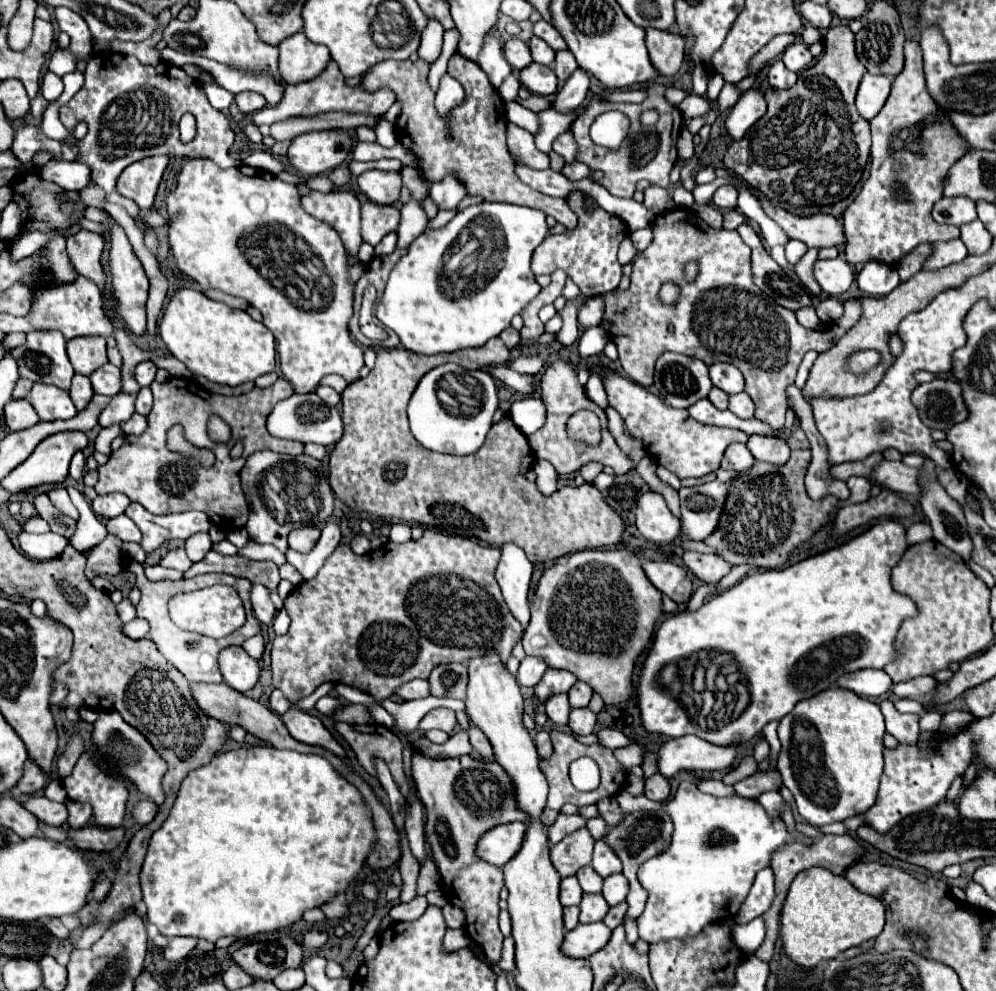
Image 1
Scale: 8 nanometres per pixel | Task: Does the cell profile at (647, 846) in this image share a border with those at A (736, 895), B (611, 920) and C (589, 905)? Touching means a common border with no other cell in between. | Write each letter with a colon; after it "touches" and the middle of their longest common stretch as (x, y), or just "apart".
A: touches (651, 856)
B: touches (625, 912)
C: apart

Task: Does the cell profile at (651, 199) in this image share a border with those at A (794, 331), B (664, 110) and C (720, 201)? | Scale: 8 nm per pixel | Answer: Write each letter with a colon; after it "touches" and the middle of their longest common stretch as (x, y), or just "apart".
A: touches (666, 211)
B: touches (658, 186)
C: apart

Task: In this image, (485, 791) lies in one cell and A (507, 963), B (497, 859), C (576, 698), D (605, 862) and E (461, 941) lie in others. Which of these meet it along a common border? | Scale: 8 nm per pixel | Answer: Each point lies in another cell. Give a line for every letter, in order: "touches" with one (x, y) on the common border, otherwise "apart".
A: touches (501, 951)
B: touches (482, 833)
C: apart
D: apart
E: touches (467, 934)

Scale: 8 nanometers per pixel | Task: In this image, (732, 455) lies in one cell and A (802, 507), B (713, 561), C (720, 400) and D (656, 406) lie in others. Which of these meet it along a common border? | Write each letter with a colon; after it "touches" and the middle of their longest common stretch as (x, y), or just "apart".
A: touches (748, 467)
B: apart
C: apart
D: touches (726, 449)

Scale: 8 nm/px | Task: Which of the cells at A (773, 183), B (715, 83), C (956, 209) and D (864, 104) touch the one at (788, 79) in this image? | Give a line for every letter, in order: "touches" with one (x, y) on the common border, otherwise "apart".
A: touches (783, 88)
B: apart
C: apart
D: apart

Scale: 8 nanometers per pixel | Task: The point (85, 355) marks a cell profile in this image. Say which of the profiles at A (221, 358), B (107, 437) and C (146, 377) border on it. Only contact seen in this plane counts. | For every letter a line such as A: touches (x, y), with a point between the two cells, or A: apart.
A: apart
B: apart
C: apart

